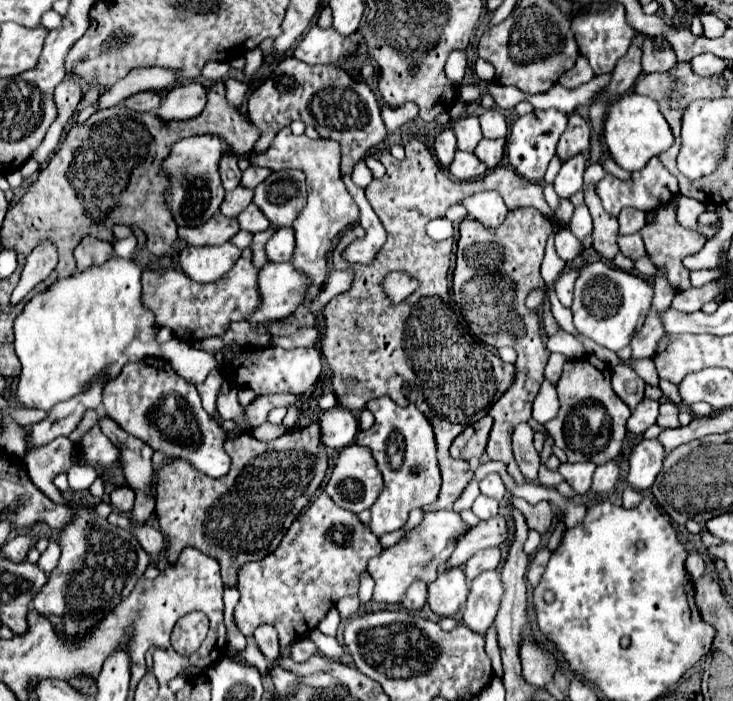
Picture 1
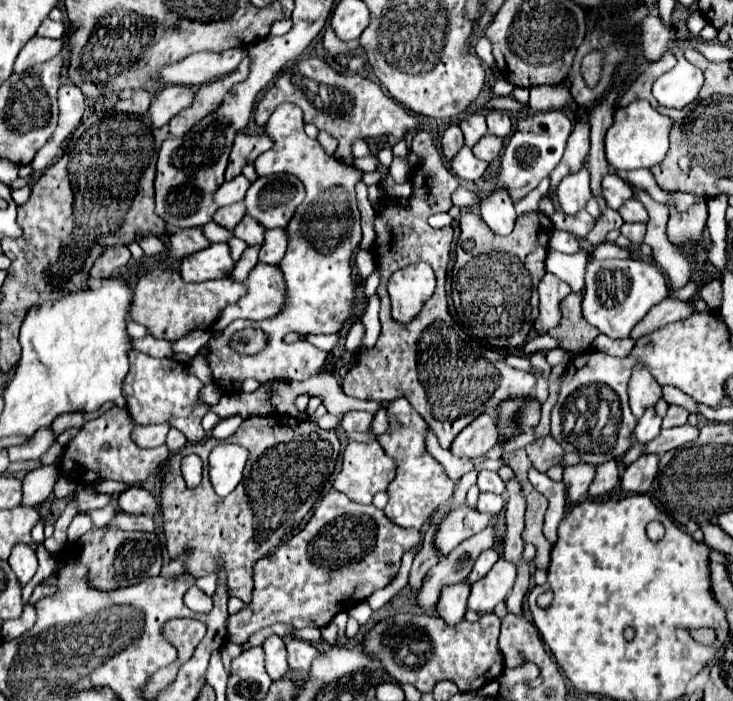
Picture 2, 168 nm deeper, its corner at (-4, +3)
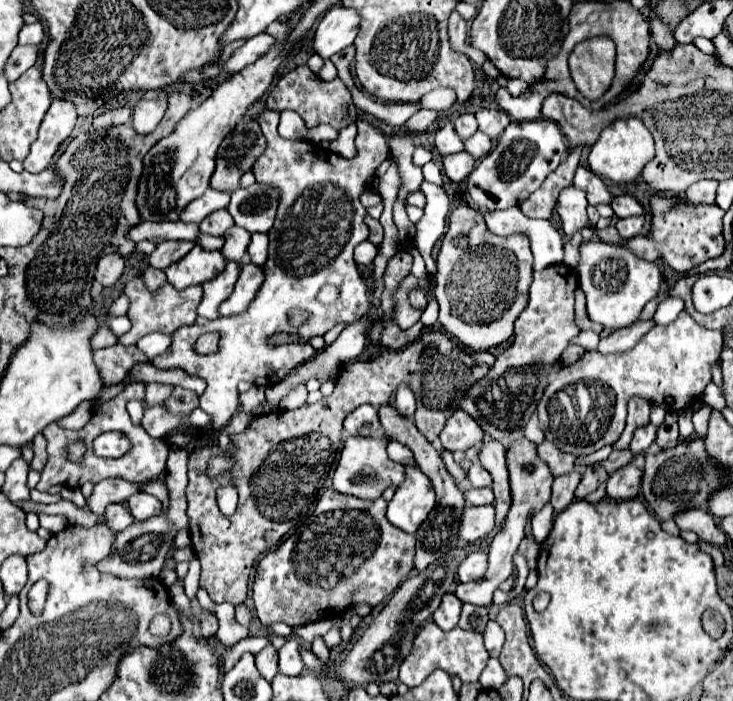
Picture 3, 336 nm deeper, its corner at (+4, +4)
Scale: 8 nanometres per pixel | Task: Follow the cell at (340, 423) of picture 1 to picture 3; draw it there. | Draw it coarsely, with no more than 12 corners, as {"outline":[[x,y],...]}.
{"outline":[[363,404],[345,418],[351,436],[381,432],[377,408]]}

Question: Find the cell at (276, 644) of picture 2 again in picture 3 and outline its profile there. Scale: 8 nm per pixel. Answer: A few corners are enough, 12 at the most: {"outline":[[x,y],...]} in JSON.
{"outline":[[269,644],[255,656],[261,676],[271,682],[279,672],[277,650]]}

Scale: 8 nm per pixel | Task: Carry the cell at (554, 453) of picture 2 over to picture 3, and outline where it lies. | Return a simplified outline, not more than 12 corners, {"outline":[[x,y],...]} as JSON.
{"outline":[[547,440],[537,454],[553,476],[575,468],[577,456],[561,452]]}

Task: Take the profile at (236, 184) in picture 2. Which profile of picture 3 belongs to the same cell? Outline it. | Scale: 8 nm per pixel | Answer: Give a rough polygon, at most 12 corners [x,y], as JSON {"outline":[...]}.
{"outline":[[213,188],[193,200],[179,216],[199,224],[215,210],[227,208],[229,192]]}

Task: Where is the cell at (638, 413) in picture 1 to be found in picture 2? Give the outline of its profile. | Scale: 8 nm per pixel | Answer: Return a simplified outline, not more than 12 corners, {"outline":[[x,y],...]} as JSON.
{"outline":[[647,409],[637,421],[635,437],[649,443],[661,429],[661,417]]}

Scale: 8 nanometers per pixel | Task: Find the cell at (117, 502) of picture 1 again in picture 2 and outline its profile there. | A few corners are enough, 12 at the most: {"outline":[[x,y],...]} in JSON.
{"outline":[[129,487],[117,499],[125,513],[157,513],[157,501],[141,487]]}

